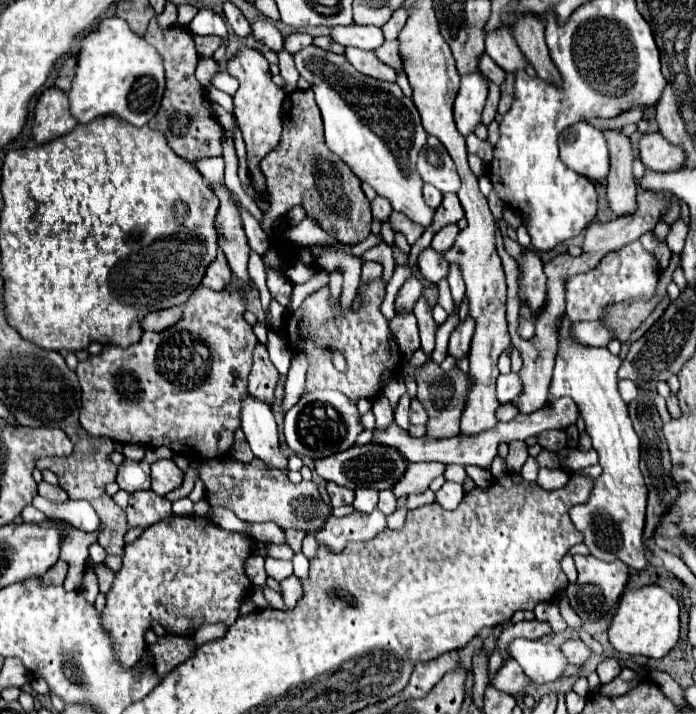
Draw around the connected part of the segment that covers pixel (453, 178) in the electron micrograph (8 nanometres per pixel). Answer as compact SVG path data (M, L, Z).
M428 136L418 154L418 174L426 184L436 186L442 194L458 192L460 178L444 144L436 136Z

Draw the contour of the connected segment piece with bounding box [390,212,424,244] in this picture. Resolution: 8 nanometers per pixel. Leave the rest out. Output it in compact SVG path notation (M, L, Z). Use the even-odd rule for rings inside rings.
M400 212L390 214L390 224L392 224L394 232L402 232L406 236L408 244L414 244L424 232L422 226L416 226L416 222L412 222L406 214L400 214Z

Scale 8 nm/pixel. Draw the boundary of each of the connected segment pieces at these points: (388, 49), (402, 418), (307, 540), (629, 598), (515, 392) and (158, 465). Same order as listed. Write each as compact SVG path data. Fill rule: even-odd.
M398 40L384 42L382 46L378 46L378 50L374 54L378 56L380 62L392 66L396 72L404 72L404 60L400 56L400 42Z
M402 396L400 402L398 402L398 406L396 406L396 410L394 410L394 414L396 414L394 422L396 422L400 428L404 428L404 430L410 428L410 424L408 424L408 406L410 406L410 398L408 398L408 396Z
M307 534L305 536L302 542L301 551L309 560L316 556L318 551L318 543L312 535Z
M642 586L636 590L626 590L618 602L612 626L608 630L610 644L622 654L642 654L648 658L666 656L678 642L680 620L678 602L660 586Z
M500 374L498 376L498 400L500 404L504 402L512 402L520 396L520 390L522 390L522 382L520 382L520 376L518 374Z
M156 460L152 464L152 490L160 496L166 496L174 488L182 484L182 470L174 464L174 460Z

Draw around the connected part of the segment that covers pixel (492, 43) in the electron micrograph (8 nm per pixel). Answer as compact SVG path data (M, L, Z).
M498 28L486 34L486 54L504 70L504 72L516 72L524 68L526 60L520 52L518 44L514 42L510 28Z

